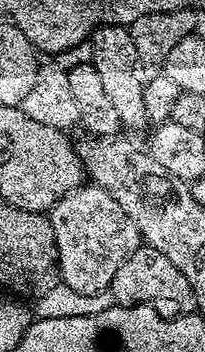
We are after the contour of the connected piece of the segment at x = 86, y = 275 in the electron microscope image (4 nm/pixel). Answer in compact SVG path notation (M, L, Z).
M90 182L84 184L84 188L64 191L63 197L49 209L49 219L55 239L58 279L71 291L89 297L98 296L99 292L110 289L113 274L117 274L119 267L135 255L141 246L141 237L129 214L125 214L125 210L121 210L121 206L109 198L104 188L97 188Z

